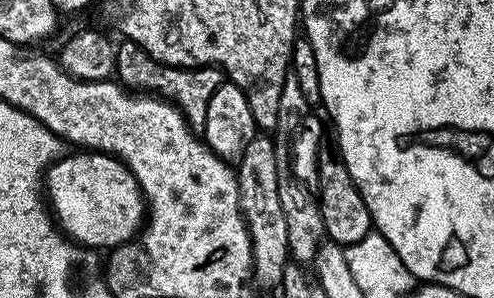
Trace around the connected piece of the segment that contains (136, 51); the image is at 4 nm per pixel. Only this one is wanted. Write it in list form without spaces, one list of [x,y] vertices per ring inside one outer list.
[[[122,39],[117,44],[116,79],[126,89],[144,90],[149,94],[156,94],[169,103],[174,104],[185,116],[185,121],[194,130],[204,129],[207,122],[207,102],[211,102],[211,94],[219,90],[221,84],[226,83],[227,77],[219,68],[176,68],[170,64],[159,62],[151,58],[133,40]]]

